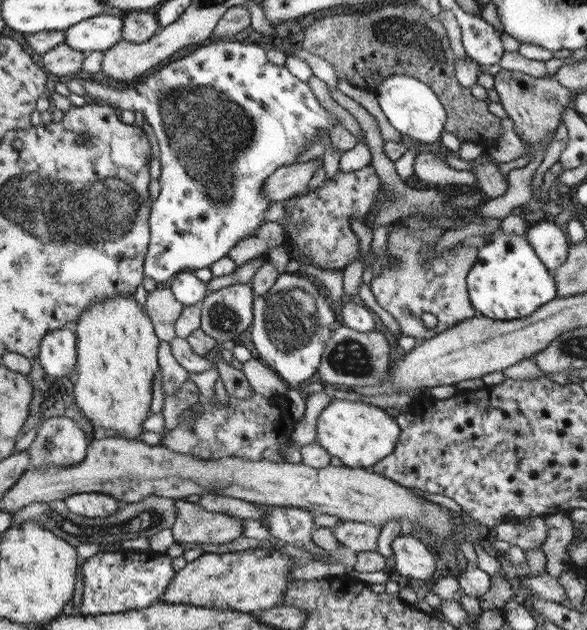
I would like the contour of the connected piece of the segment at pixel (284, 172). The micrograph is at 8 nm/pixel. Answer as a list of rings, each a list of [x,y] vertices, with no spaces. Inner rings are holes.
[[[322,157],[307,162],[282,165],[268,177],[263,191],[271,202],[293,198],[307,190],[318,166],[322,166]]]

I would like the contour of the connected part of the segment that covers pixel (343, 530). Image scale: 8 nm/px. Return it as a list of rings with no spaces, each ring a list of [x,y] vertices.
[[[344,521],[340,522],[335,531],[331,531],[342,546],[347,546],[356,553],[378,550],[378,537],[381,533],[378,525]]]

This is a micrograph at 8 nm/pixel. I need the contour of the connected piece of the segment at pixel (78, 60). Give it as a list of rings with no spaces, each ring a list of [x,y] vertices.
[[[62,43],[42,55],[43,68],[56,76],[69,76],[81,70],[86,55]]]

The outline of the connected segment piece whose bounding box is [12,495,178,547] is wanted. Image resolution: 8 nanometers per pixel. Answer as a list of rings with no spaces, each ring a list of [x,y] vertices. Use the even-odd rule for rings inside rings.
[[[152,495],[138,503],[127,503],[120,510],[106,518],[86,518],[68,511],[63,500],[52,502],[32,502],[18,510],[13,516],[12,527],[24,525],[26,522],[38,522],[46,530],[51,530],[62,540],[78,547],[81,544],[113,544],[132,538],[149,538],[161,530],[171,529],[176,524],[176,498],[164,498]]]

